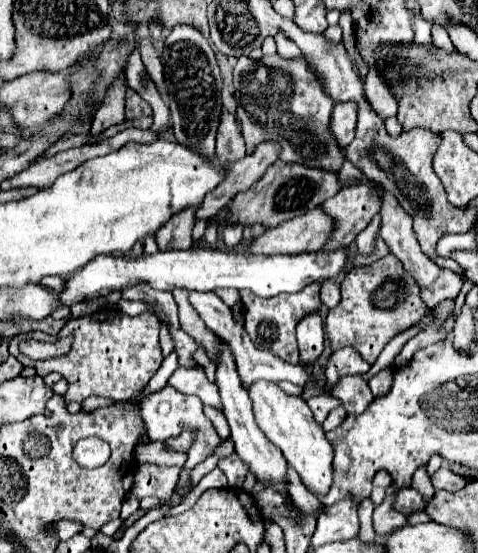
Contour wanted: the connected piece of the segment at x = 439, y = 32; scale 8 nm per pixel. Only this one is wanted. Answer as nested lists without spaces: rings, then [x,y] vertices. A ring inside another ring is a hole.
[[[433,25],[431,28],[431,34],[436,46],[446,50],[447,52],[452,52],[455,49],[455,47],[452,49],[443,48],[443,43],[452,43],[445,28],[439,25]]]

